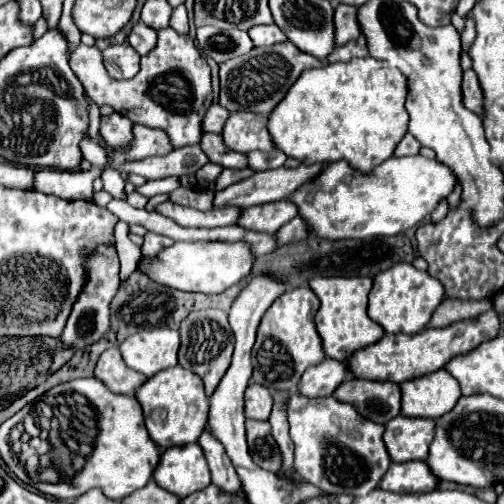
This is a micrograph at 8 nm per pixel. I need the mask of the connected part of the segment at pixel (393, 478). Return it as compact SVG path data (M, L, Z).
M406 461L392 463L384 475L380 489L396 493L414 493L414 491L434 491L440 479L430 471L426 461Z

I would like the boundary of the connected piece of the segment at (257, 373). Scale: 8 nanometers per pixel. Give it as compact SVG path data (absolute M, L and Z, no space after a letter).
M296 287L280 295L272 307L264 313L256 331L256 343L252 347L252 379L274 391L296 391L300 375L326 359L322 351L322 339L314 327L314 315L318 311L318 297L310 287Z

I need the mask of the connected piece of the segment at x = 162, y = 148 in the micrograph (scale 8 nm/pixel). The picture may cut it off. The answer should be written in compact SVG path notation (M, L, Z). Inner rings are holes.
M134 125L132 127L132 143L128 143L128 147L122 147L120 151L120 157L124 161L140 161L140 159L146 159L146 157L156 157L156 155L168 155L172 151L170 147L170 141L168 141L168 135L160 129L150 129L150 127L144 127L144 125Z

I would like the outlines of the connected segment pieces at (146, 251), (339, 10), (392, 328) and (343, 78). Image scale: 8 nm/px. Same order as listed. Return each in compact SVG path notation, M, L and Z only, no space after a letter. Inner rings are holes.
M148 231L146 235L144 235L144 243L142 243L142 255L148 255L148 257L154 257L160 249L164 249L164 247L170 247L174 241L172 239L168 239L168 237L164 237L164 235L158 235L158 233L154 233L154 231Z
M336 5L334 13L334 45L344 45L360 37L360 25L356 21L356 7Z
M396 263L374 277L374 285L368 295L368 315L386 333L420 333L442 299L444 287L438 279L426 271L418 271L410 263Z
M364 57L348 63L324 65L320 69L304 71L304 75L300 75L300 79L288 89L288 95L284 95L280 107L268 115L268 131L274 139L274 145L282 153L298 159L304 165L344 159L356 171L370 173L376 165L392 157L396 145L408 131L408 111L404 109L406 95L406 79L384 61Z

